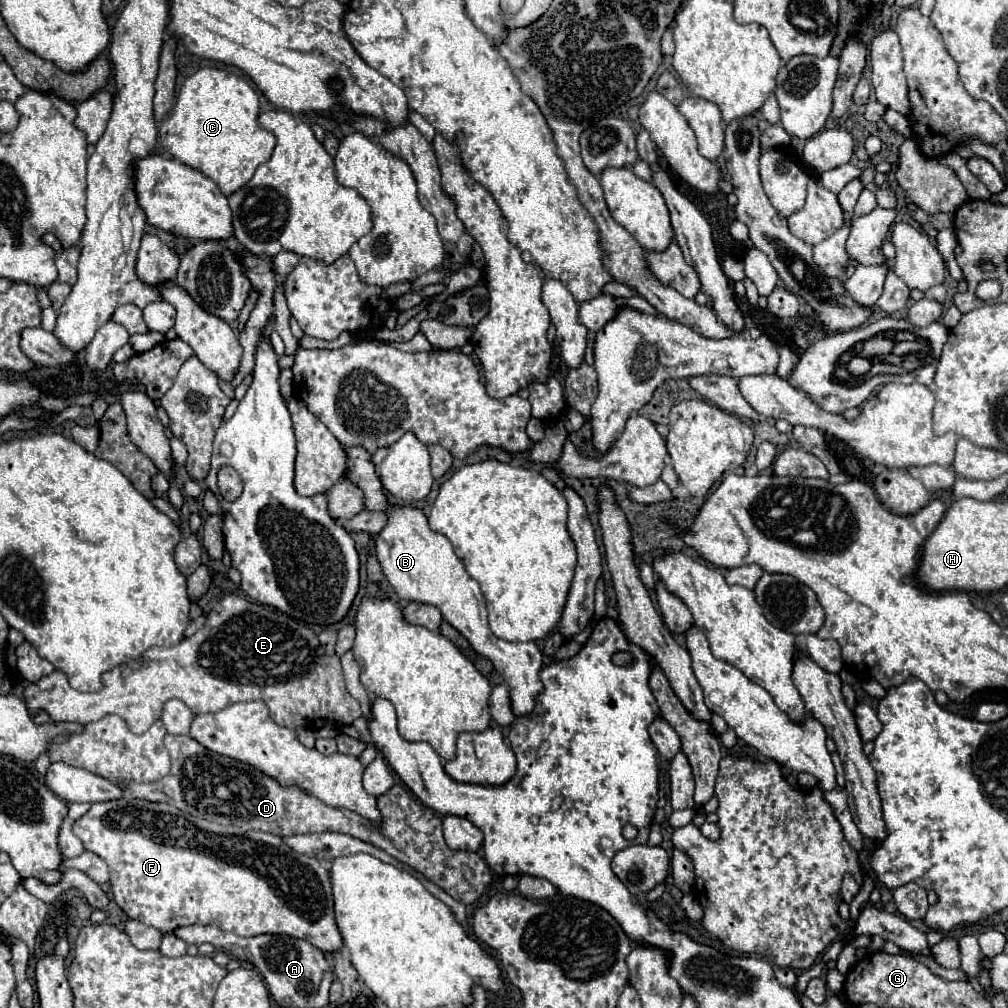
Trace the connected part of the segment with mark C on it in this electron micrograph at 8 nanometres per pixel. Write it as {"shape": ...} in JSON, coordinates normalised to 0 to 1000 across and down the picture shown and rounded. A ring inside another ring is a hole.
{"shape":[[[201,66],[180,84],[172,112],[158,128],[158,140],[176,160],[193,166],[211,178],[223,193],[229,193],[245,184],[253,168],[269,156],[275,142],[267,130],[257,126],[255,114],[257,96],[241,76]]]}

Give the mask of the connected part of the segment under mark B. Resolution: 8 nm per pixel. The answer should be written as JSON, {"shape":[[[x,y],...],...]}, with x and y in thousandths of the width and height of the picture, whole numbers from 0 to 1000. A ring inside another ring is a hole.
{"shape":[[[348,443],[342,447],[344,447],[344,463],[348,467],[348,477],[354,479],[362,489],[362,505],[382,507],[386,511],[386,519],[382,521],[380,527],[372,531],[372,539],[374,539],[374,555],[392,588],[402,596],[432,600],[438,606],[439,614],[445,620],[449,620],[475,650],[483,652],[489,658],[491,666],[501,674],[501,678],[505,680],[507,703],[511,711],[525,709],[531,701],[531,691],[539,686],[539,678],[535,676],[535,666],[539,662],[540,650],[532,636],[505,638],[501,634],[491,632],[483,620],[483,604],[481,604],[481,594],[475,584],[475,578],[463,570],[445,535],[438,529],[428,527],[424,513],[420,511],[418,505],[384,499],[368,451],[360,443]]]}

